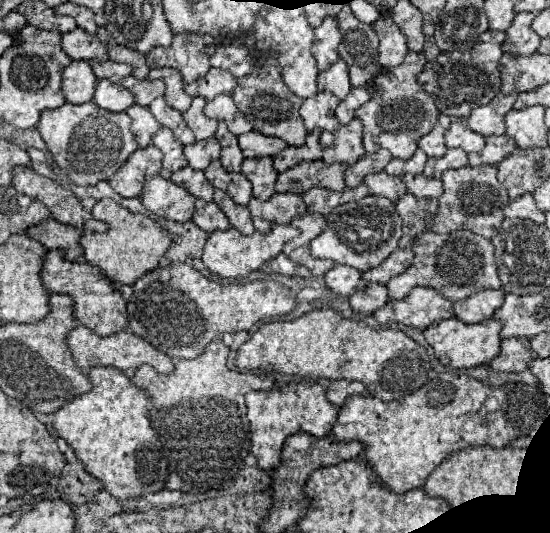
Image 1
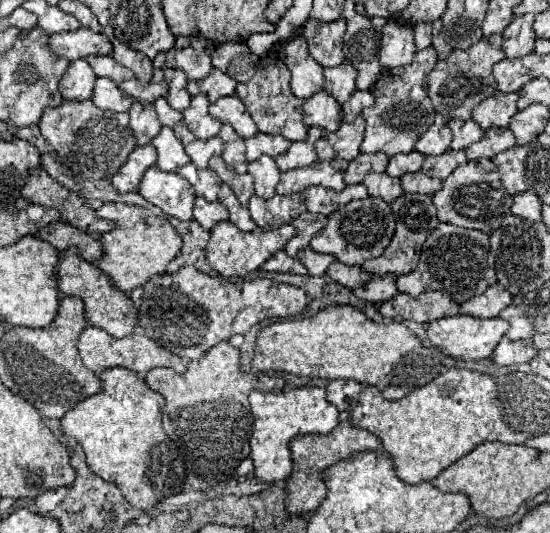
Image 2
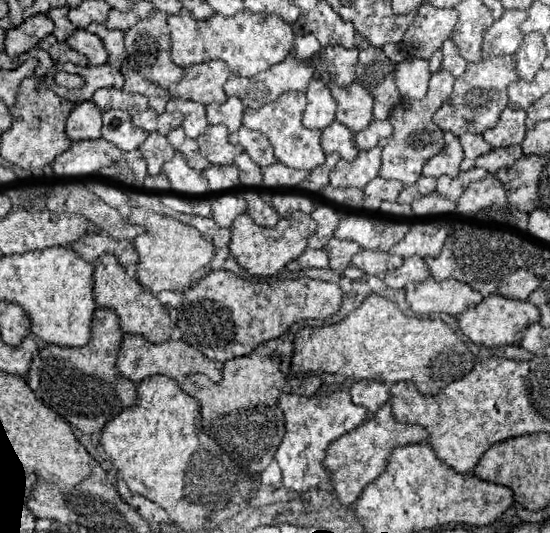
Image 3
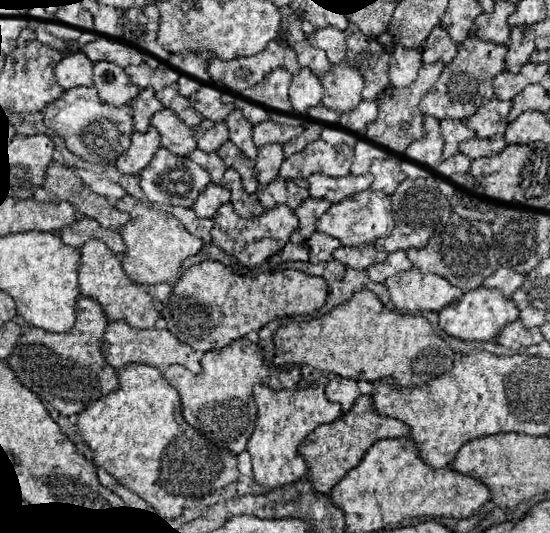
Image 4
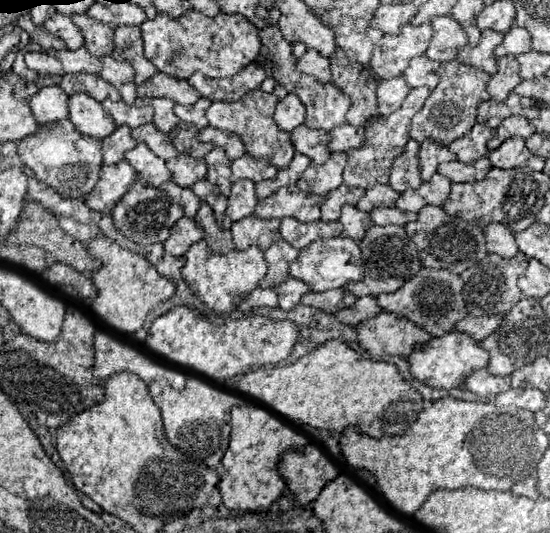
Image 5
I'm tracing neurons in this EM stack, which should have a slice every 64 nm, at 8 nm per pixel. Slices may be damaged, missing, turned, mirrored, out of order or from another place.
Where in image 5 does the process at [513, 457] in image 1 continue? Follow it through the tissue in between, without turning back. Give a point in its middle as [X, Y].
[478, 524]

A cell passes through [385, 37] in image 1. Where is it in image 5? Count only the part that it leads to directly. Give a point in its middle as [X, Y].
[392, 93]

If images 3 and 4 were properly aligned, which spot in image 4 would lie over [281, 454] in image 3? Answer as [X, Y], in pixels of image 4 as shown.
[253, 446]

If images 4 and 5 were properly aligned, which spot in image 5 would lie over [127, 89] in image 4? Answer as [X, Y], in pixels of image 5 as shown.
[102, 125]

